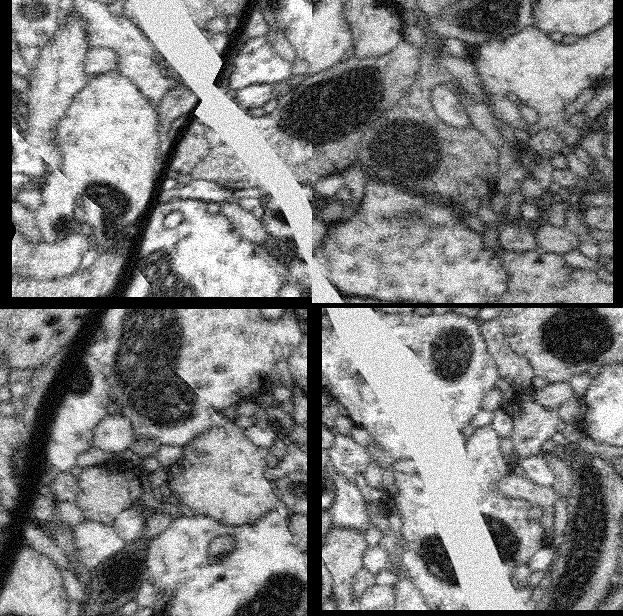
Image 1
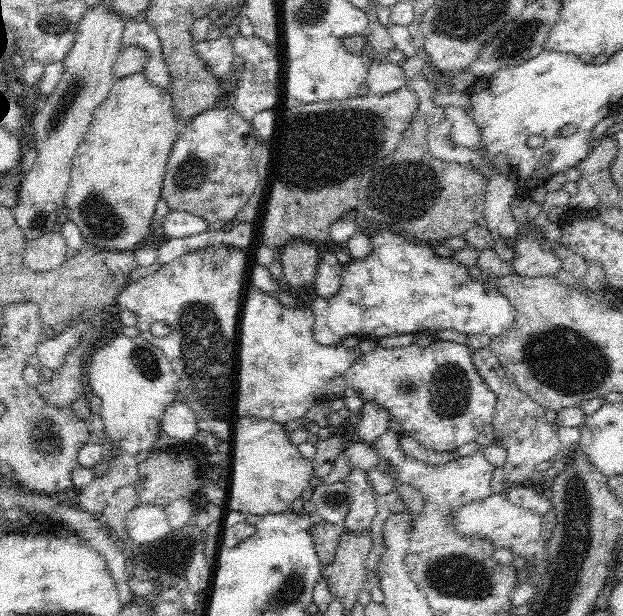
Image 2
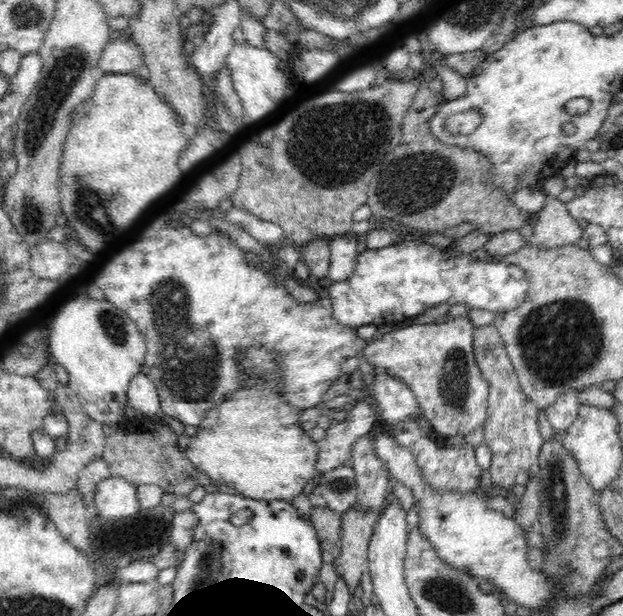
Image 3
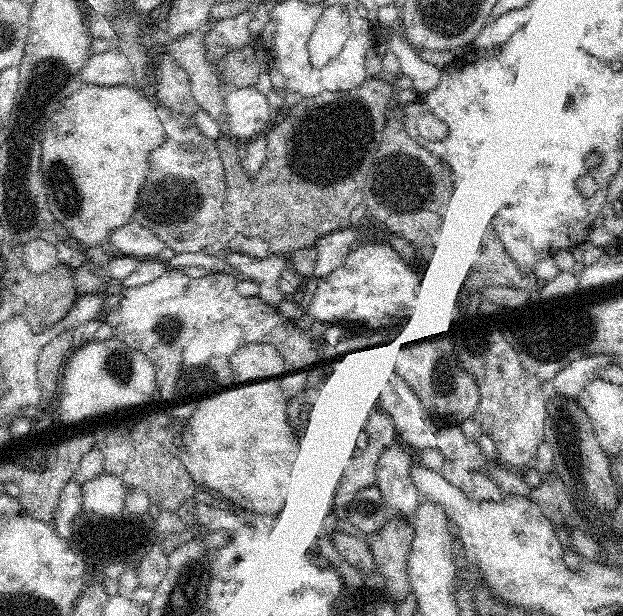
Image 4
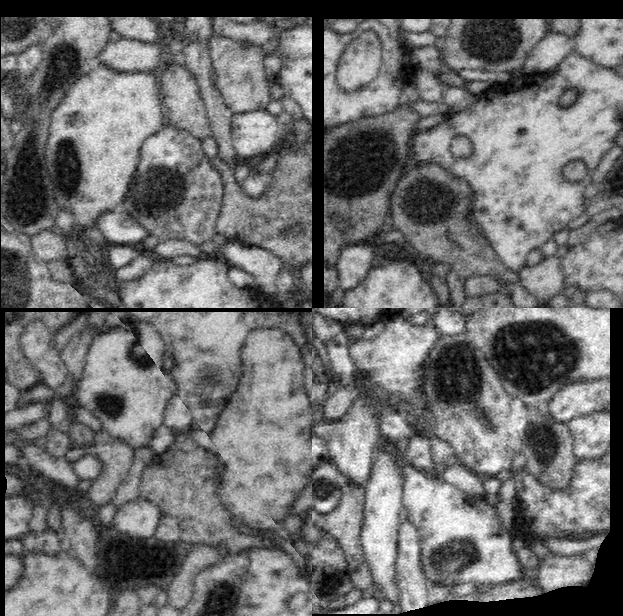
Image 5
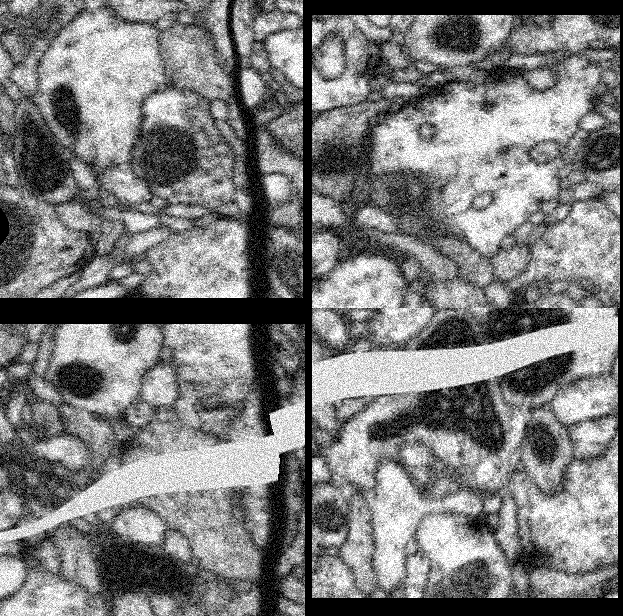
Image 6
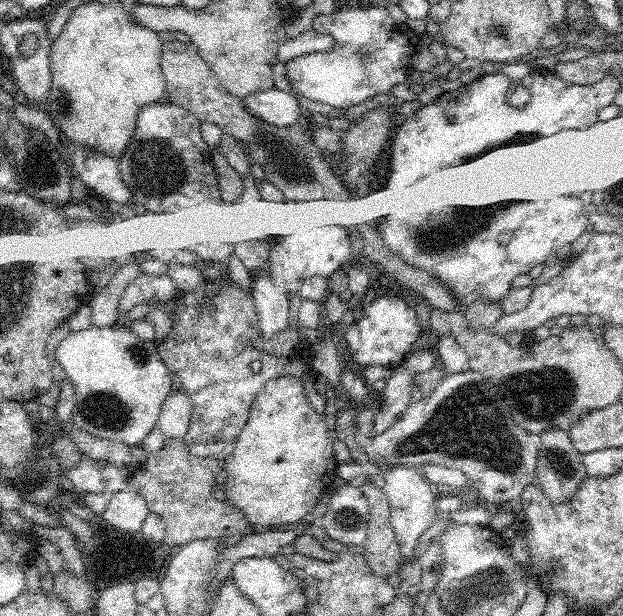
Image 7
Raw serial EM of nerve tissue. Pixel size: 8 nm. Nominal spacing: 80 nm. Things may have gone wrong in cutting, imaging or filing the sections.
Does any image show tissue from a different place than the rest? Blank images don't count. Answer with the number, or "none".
none

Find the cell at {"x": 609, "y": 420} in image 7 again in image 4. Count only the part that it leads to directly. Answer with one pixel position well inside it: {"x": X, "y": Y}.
{"x": 572, "y": 377}

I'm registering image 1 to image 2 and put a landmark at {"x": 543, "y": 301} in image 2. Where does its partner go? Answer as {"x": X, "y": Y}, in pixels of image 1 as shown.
{"x": 548, "y": 277}

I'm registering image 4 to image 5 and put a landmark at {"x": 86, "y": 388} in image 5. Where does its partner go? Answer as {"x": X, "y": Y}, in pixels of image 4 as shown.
{"x": 65, "y": 411}

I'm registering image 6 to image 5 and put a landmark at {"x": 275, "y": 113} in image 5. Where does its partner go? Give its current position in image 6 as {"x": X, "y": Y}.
{"x": 257, "y": 73}

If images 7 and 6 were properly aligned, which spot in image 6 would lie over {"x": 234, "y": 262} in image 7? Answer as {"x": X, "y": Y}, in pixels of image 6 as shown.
{"x": 231, "y": 212}

